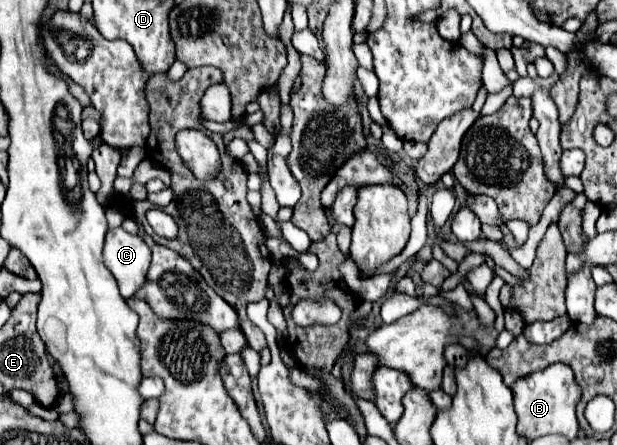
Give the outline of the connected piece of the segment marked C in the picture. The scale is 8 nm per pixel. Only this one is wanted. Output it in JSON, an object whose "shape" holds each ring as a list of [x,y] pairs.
{"shape":[[[122,227],[108,229],[104,241],[104,265],[118,281],[122,297],[132,297],[144,283],[150,265],[150,249],[138,237],[126,233]]]}

